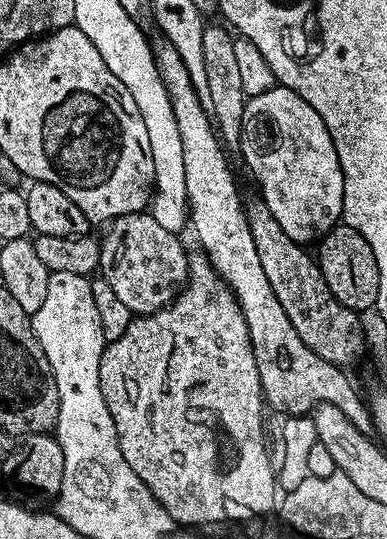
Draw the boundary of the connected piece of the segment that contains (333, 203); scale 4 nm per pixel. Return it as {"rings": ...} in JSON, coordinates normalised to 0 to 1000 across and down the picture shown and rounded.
{"rings":[[[713,158],[667,178],[636,182],[628,202],[628,243],[623,247],[623,278],[618,293],[633,301],[654,332],[674,340],[669,367],[700,388],[711,410],[752,440],[752,447],[780,455],[827,445],[855,423],[871,419],[886,388],[886,314],[876,306],[876,284],[866,284],[866,269],[855,262],[855,247],[845,247],[845,232],[835,232],[835,217],[734,158]]]}

